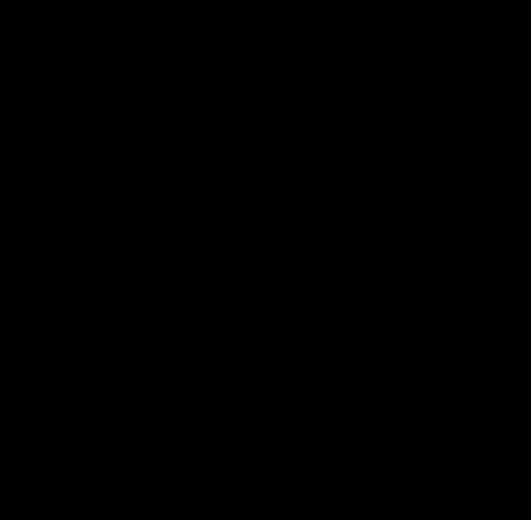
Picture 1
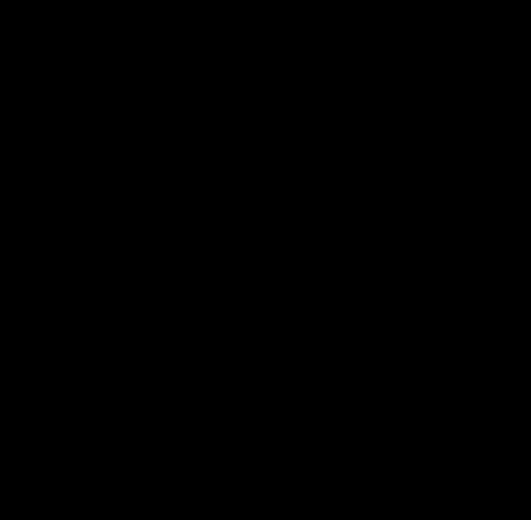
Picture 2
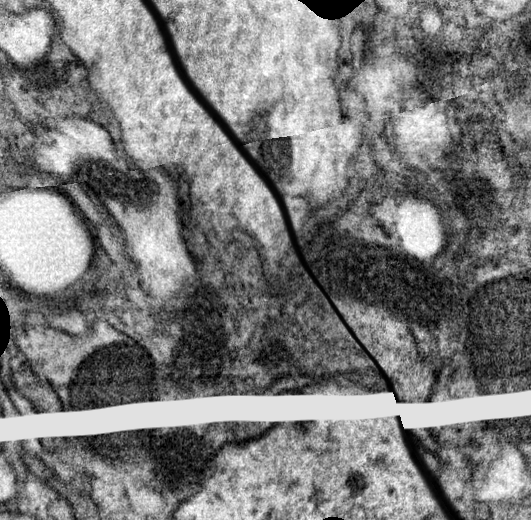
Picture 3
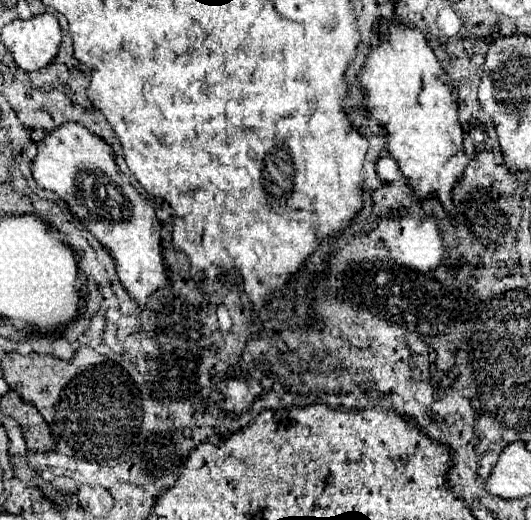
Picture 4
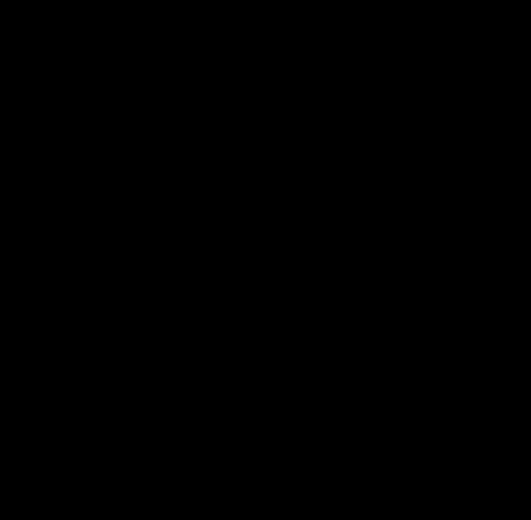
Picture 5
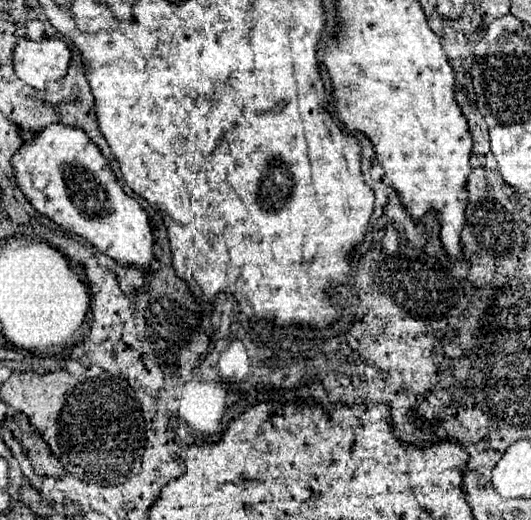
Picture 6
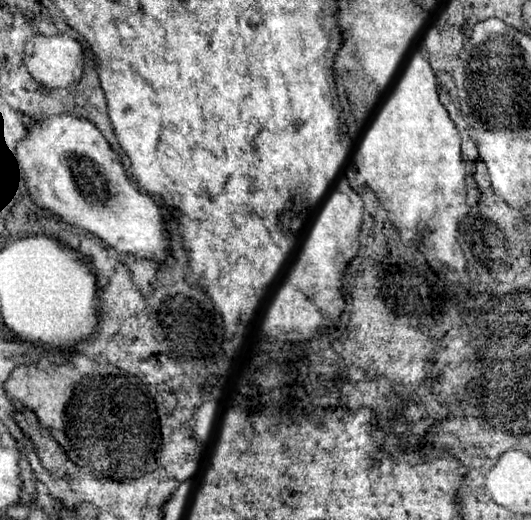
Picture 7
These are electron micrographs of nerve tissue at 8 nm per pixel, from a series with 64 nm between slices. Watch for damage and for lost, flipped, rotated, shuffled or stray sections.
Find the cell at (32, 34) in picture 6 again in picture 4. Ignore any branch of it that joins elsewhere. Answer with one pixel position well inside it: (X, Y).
(24, 9)

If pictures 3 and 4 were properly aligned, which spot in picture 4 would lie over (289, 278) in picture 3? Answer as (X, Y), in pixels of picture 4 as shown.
(273, 296)

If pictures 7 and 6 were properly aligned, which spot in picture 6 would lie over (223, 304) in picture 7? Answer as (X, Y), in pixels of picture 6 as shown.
(203, 283)

